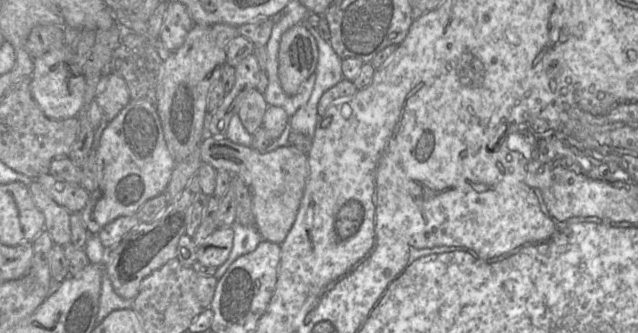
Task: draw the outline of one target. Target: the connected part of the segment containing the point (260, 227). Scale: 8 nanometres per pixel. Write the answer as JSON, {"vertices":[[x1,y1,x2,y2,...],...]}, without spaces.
{"vertices":[[206,134,200,145,200,158,215,170,226,170,243,179,252,194,252,211,255,227,261,237,281,244,291,230,309,175,307,152,282,146,270,152,258,152,224,137]]}

